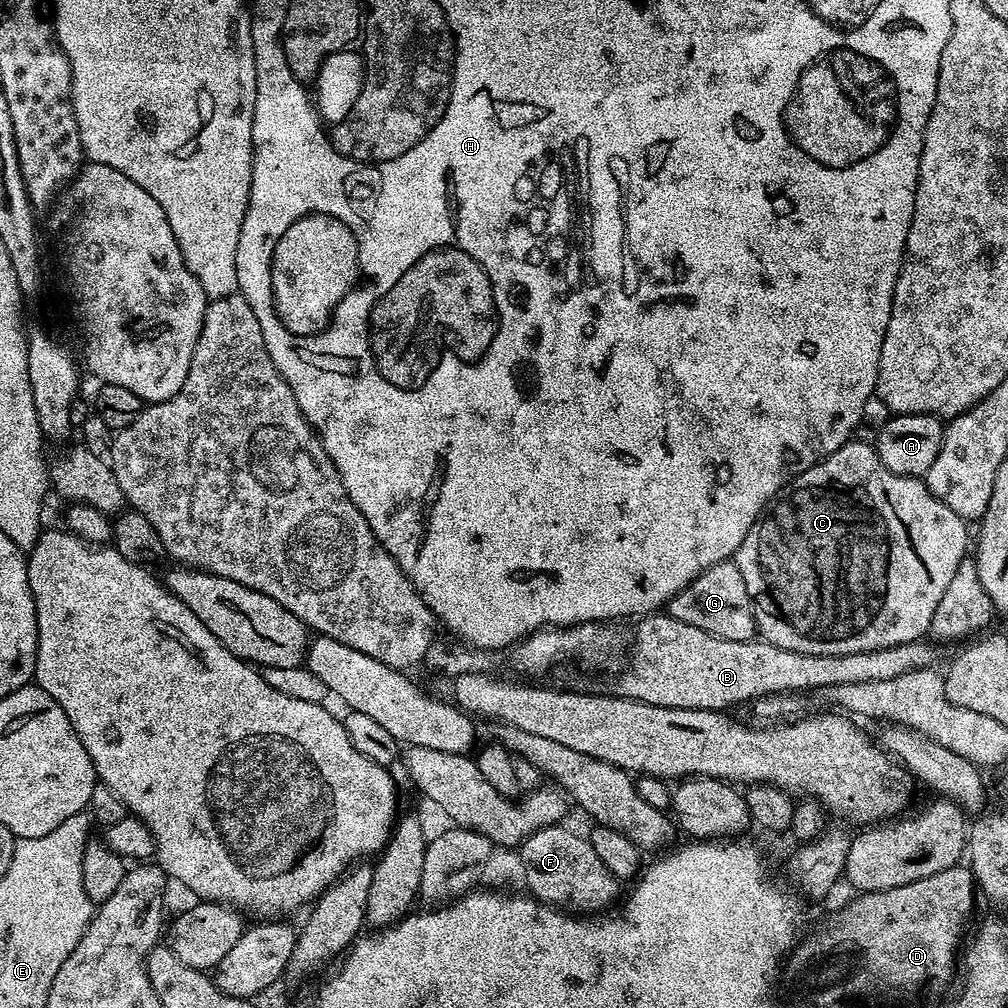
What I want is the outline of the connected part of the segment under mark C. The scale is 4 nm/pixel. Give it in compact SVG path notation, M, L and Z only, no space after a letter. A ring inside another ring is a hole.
M855 438L842 445L838 450L834 450L834 454L830 454L825 460L819 460L814 466L810 466L810 470L803 472L801 476L795 476L792 481L785 484L779 492L776 493L775 500L768 505L766 511L761 515L760 519L746 534L746 538L742 538L742 546L738 546L734 562L738 566L738 570L742 574L742 582L746 582L746 594L752 600L752 613L756 619L756 631L769 644L778 646L782 650L798 650L798 654L862 654L868 650L882 650L888 646L902 646L902 642L914 642L928 636L928 627L932 624L934 618L934 609L938 606L938 601L942 599L942 594L946 594L946 586L950 586L950 582L954 579L954 570L958 570L958 566L966 558L967 550L970 548L970 536L968 540L969 525L958 514L954 514L954 510L950 510L950 506L946 506L946 502L942 502L938 498L934 498L934 494L930 494L930 490L925 486L923 479L919 476L903 476L902 474L894 474L890 470L886 470L886 466L882 466L882 458L876 453L875 447L871 444L864 444Z

